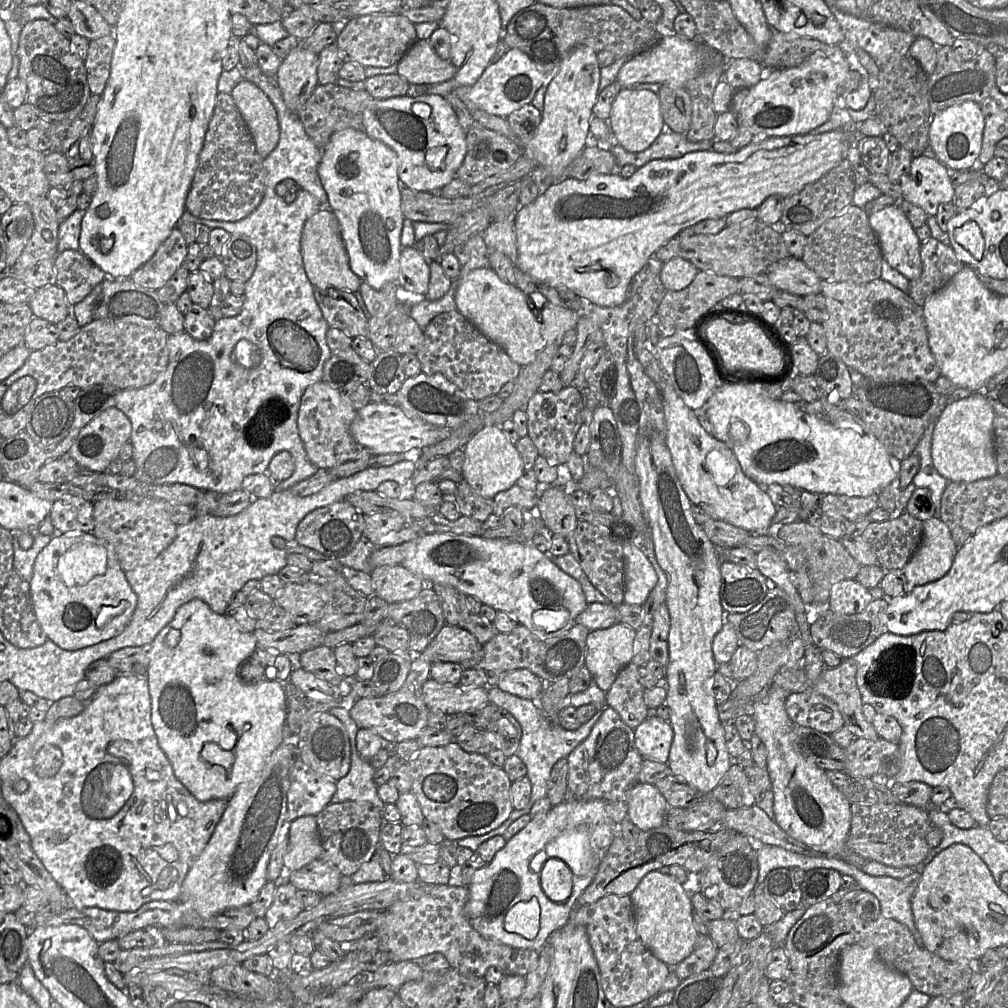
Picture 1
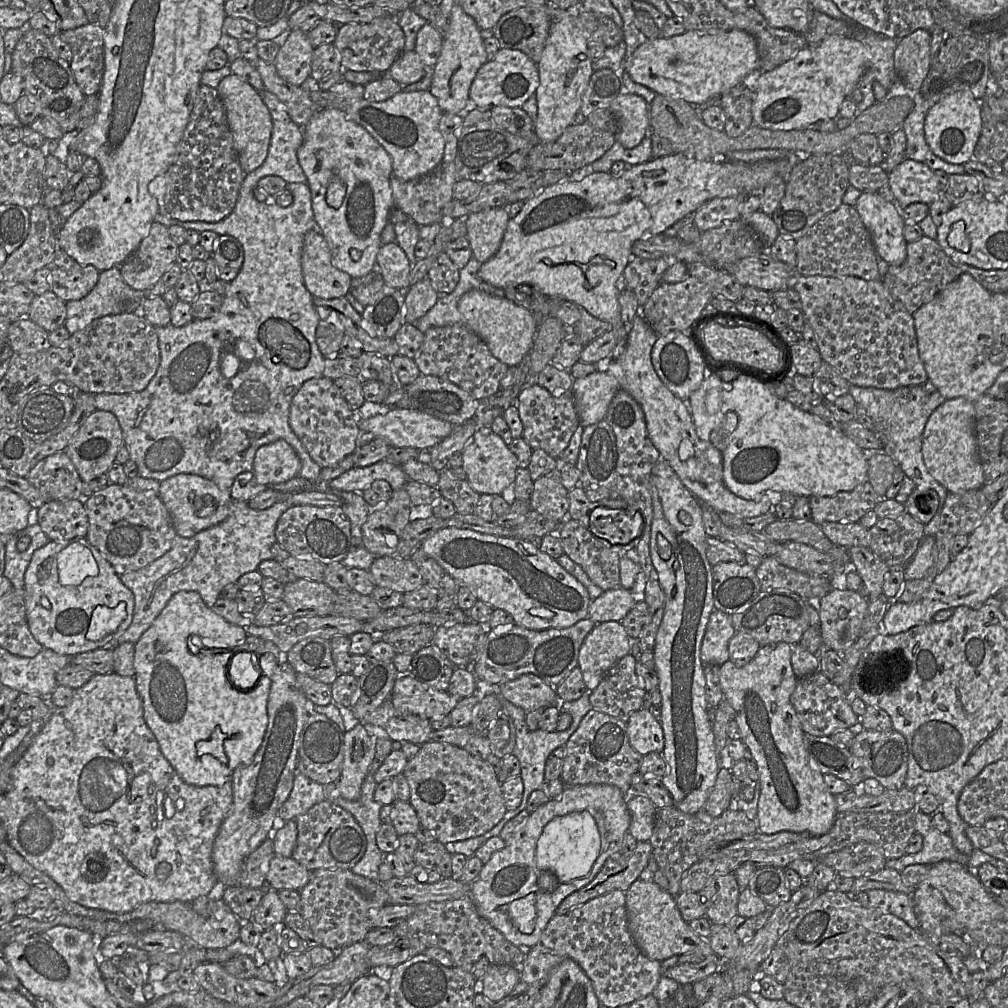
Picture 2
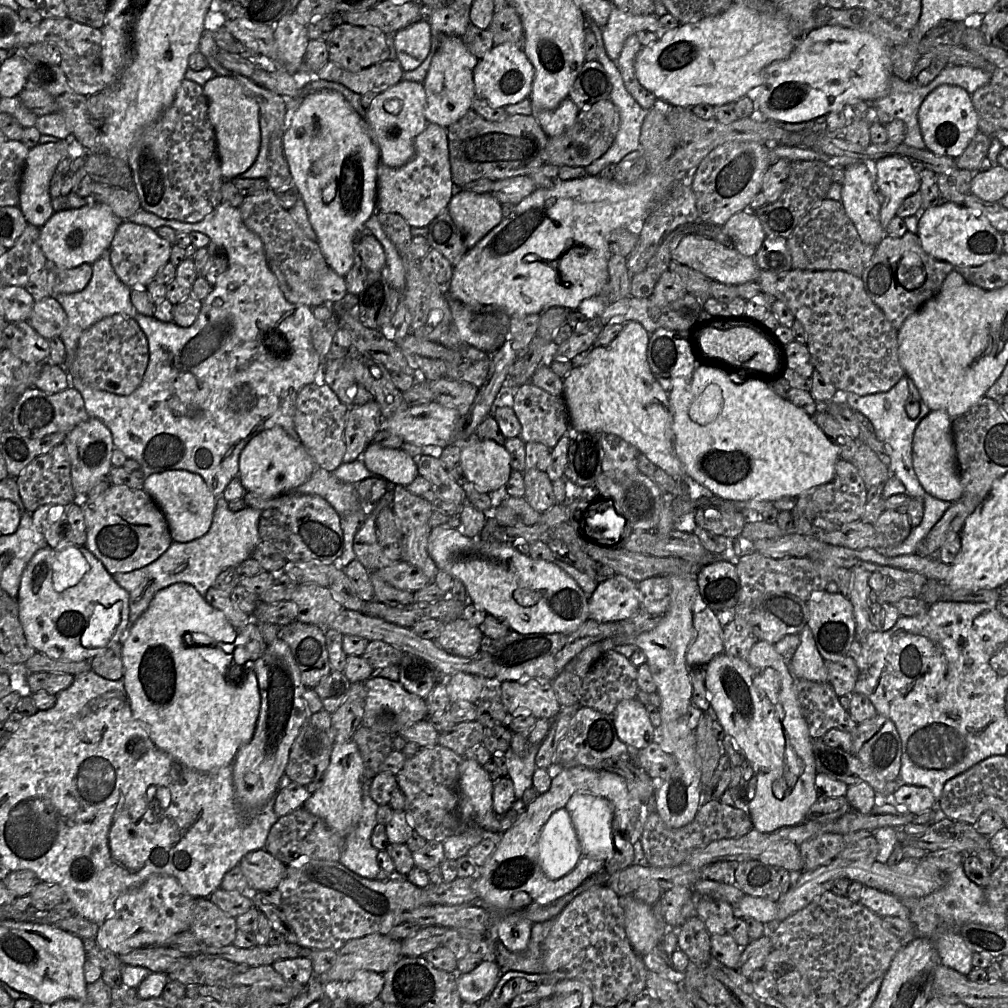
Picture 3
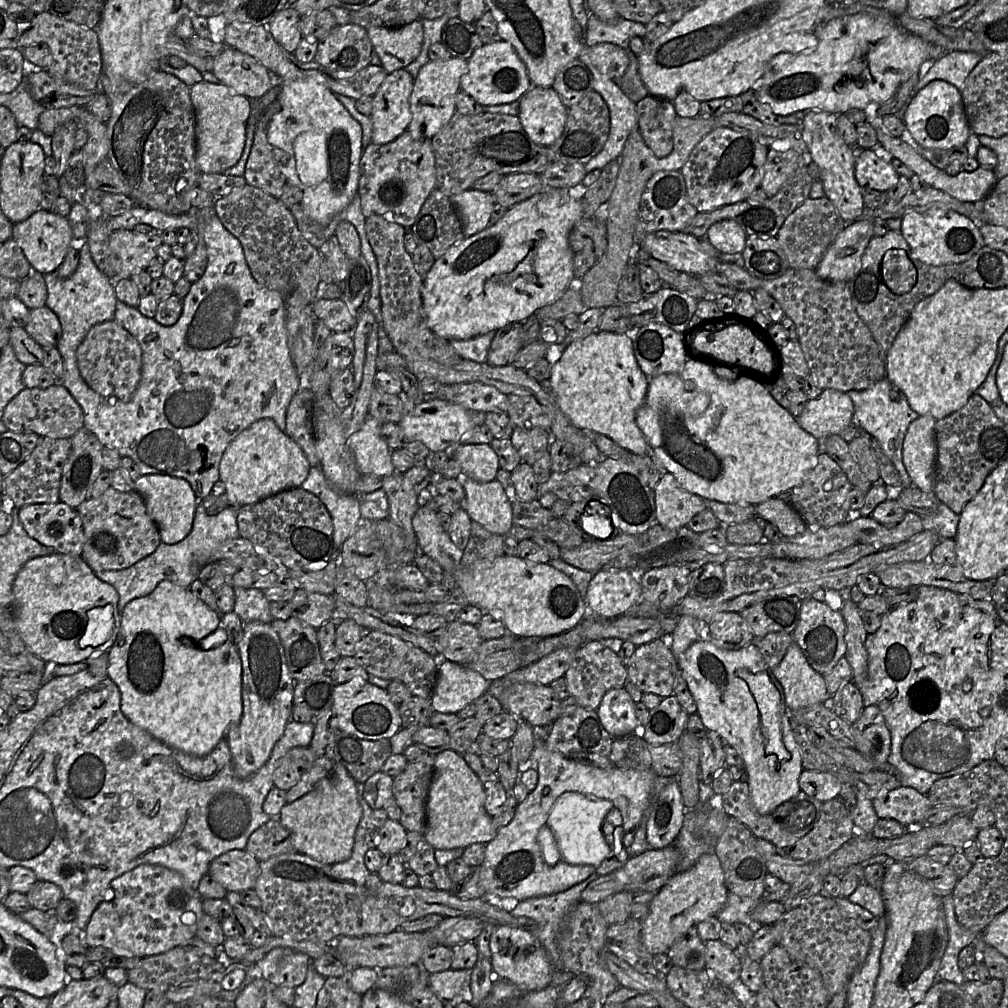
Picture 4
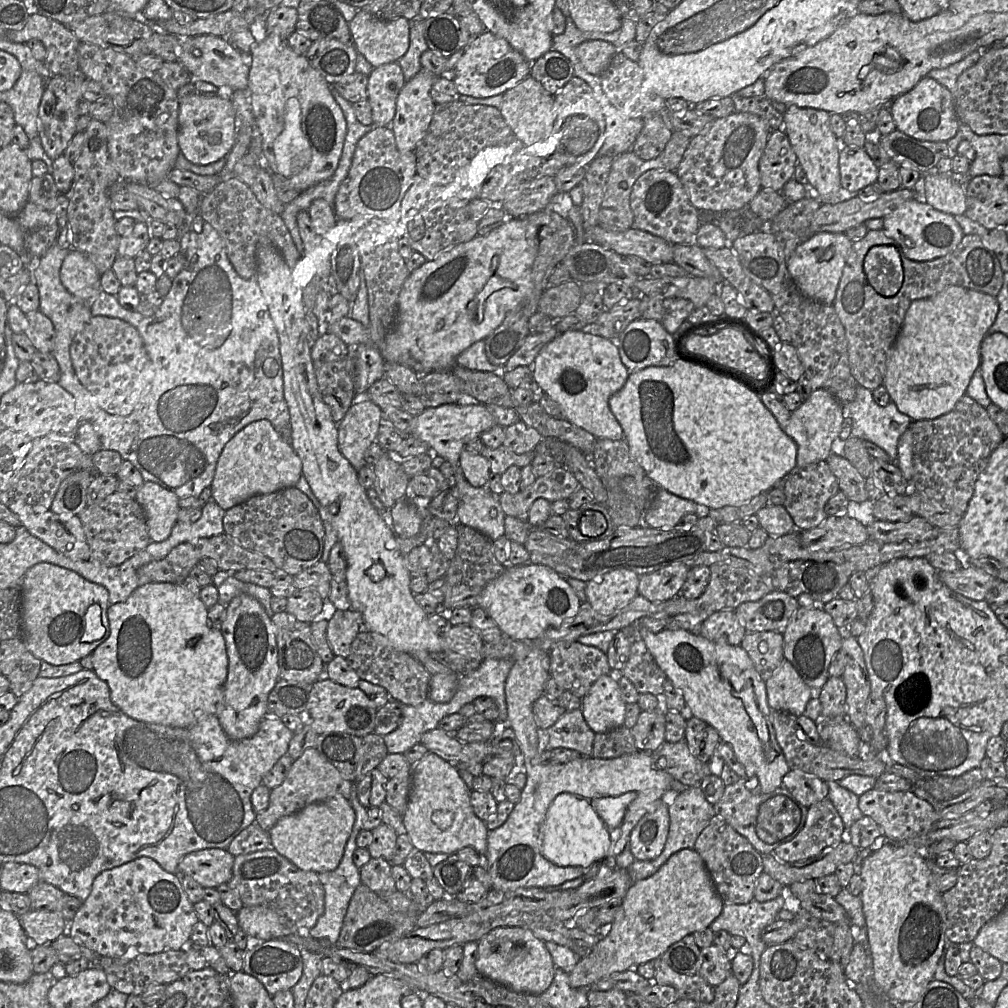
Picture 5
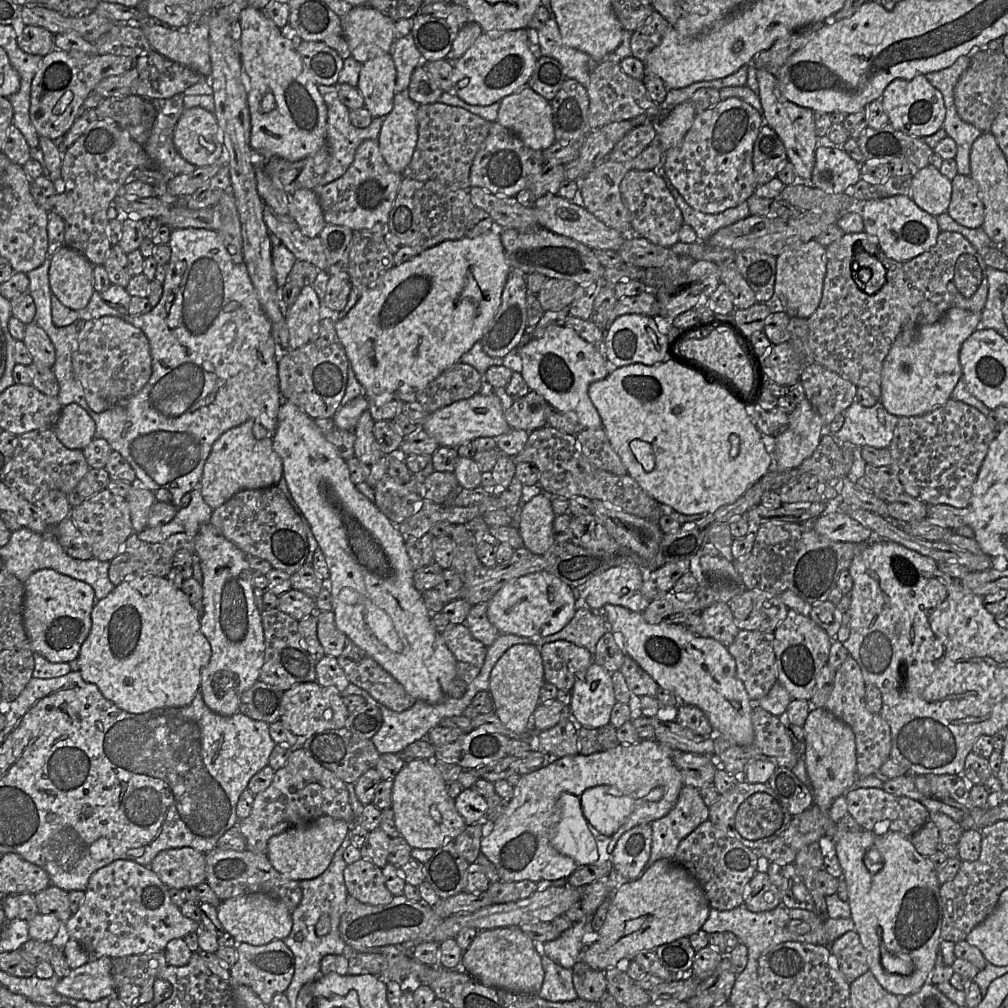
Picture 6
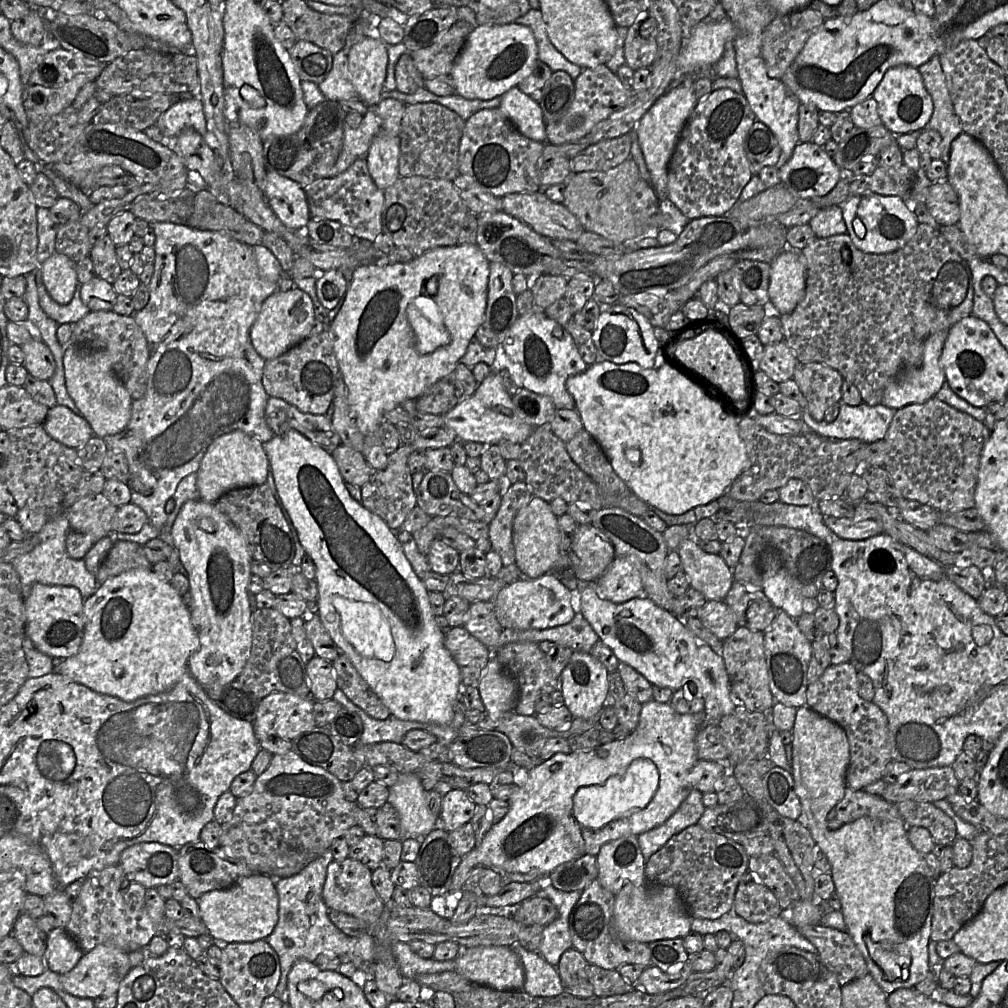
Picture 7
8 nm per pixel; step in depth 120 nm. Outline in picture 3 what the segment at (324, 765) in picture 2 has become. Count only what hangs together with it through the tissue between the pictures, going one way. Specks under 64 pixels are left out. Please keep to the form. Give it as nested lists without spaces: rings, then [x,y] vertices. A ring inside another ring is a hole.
[[[310,721],[305,723],[291,747],[285,780],[303,786],[321,781],[329,766],[334,744],[332,727],[325,731]]]

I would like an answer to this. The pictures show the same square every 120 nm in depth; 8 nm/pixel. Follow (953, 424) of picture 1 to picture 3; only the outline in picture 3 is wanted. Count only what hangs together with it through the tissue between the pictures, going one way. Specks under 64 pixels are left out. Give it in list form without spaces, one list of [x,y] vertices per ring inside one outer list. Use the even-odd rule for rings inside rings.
[[[943,410],[931,411],[920,420],[912,440],[912,461],[924,490],[938,499],[954,503],[962,498],[963,488],[956,464],[952,420]]]

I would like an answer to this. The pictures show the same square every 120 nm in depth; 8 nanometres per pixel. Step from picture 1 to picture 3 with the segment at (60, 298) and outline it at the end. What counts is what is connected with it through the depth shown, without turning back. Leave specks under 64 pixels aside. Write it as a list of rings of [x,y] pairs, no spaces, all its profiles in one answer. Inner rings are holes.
[[[48,297],[34,303],[28,322],[39,335],[50,340],[60,337],[67,315],[54,297]]]

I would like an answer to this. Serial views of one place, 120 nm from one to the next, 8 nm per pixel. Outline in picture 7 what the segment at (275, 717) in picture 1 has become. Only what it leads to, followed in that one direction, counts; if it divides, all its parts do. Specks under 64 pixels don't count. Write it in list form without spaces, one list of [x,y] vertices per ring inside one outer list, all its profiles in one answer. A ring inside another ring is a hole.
[[[133,569],[107,579],[97,591],[84,601],[84,633],[78,652],[60,663],[55,663],[55,672],[62,673],[71,680],[89,687],[100,694],[119,698],[126,702],[164,693],[172,689],[188,670],[188,658],[198,649],[199,639],[191,623],[190,609],[170,583],[159,577],[153,570]]]

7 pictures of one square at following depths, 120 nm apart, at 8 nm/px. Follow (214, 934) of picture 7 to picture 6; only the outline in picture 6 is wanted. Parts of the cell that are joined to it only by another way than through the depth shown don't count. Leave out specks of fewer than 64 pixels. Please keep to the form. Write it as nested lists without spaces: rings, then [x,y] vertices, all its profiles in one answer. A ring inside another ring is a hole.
[[[251,893],[221,901],[217,917],[223,928],[238,943],[261,946],[274,940],[284,940],[291,932],[292,918],[278,899],[263,893]]]

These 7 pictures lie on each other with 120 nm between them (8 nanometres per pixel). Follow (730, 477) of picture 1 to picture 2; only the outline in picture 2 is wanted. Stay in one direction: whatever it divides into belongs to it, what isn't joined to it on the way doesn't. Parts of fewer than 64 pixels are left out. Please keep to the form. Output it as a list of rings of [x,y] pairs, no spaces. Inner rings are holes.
[[[638,315],[632,322],[622,353],[610,360],[607,370],[574,379],[571,390],[580,425],[587,427],[603,420],[614,395],[624,390],[641,406],[648,436],[661,459],[669,463],[681,483],[704,507],[744,518],[770,512],[772,503],[769,496],[763,494],[755,500],[747,500],[732,493],[724,484],[721,451],[698,437],[687,402],[675,396],[664,385],[653,367],[651,353],[658,336],[643,316]]]

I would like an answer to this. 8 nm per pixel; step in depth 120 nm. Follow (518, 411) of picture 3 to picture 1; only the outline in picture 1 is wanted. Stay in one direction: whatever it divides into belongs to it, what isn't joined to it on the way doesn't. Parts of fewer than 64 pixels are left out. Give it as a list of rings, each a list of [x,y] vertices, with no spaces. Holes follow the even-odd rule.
[[[573,384],[559,392],[538,391],[527,403],[528,435],[539,455],[552,465],[563,465],[573,452],[573,443],[577,432],[584,422],[585,391],[580,391]]]

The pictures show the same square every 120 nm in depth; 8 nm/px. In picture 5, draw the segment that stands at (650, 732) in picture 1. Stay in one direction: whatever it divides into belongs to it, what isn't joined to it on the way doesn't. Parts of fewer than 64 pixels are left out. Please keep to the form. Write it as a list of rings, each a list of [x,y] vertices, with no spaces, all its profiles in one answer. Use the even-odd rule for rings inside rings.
[[[616,674],[601,676],[581,699],[584,719],[595,733],[623,726],[626,703],[622,699]]]

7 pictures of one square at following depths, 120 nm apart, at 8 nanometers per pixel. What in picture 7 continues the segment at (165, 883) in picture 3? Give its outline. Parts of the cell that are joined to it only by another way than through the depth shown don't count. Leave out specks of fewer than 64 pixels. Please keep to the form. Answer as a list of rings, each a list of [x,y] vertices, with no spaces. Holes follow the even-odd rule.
[[[118,864],[92,871],[83,880],[82,890],[72,902],[72,914],[66,930],[84,953],[100,944],[125,951],[143,950],[155,935],[164,938],[168,931],[180,932],[185,937],[208,936],[204,923],[192,917],[178,921],[165,919],[156,925],[147,913],[146,890],[143,885],[129,881]]]

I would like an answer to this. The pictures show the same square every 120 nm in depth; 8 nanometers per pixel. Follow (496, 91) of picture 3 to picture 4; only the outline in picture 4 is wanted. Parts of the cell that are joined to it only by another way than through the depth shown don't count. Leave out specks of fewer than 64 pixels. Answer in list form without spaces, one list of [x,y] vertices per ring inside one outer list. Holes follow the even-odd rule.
[[[505,41],[483,44],[467,60],[466,72],[460,78],[460,87],[482,106],[519,101],[532,87],[528,70],[514,47]]]

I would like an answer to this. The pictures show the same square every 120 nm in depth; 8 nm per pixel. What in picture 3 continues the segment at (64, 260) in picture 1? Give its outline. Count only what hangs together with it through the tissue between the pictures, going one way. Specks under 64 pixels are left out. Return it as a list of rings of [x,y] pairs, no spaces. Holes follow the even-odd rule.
[[[48,261],[46,268],[54,275],[54,298],[57,294],[72,294],[82,291],[92,276],[92,265],[87,263],[75,268],[60,268]]]

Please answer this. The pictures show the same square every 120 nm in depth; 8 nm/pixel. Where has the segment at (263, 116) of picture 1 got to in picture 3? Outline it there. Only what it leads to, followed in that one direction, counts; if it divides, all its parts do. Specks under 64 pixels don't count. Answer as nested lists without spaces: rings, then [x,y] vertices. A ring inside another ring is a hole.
[[[216,76],[202,87],[208,100],[208,117],[215,130],[221,172],[225,180],[232,180],[253,165],[258,156],[261,145],[259,107],[244,94],[233,77]]]

